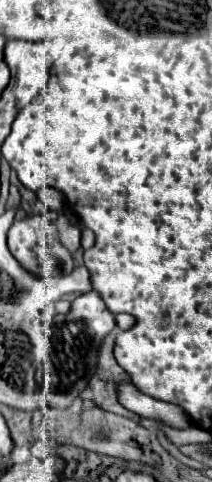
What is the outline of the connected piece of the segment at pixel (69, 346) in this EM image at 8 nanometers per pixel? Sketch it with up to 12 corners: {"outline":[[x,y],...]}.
{"outline":[[96,291],[78,295],[52,325],[50,407],[80,399],[116,327]]}

